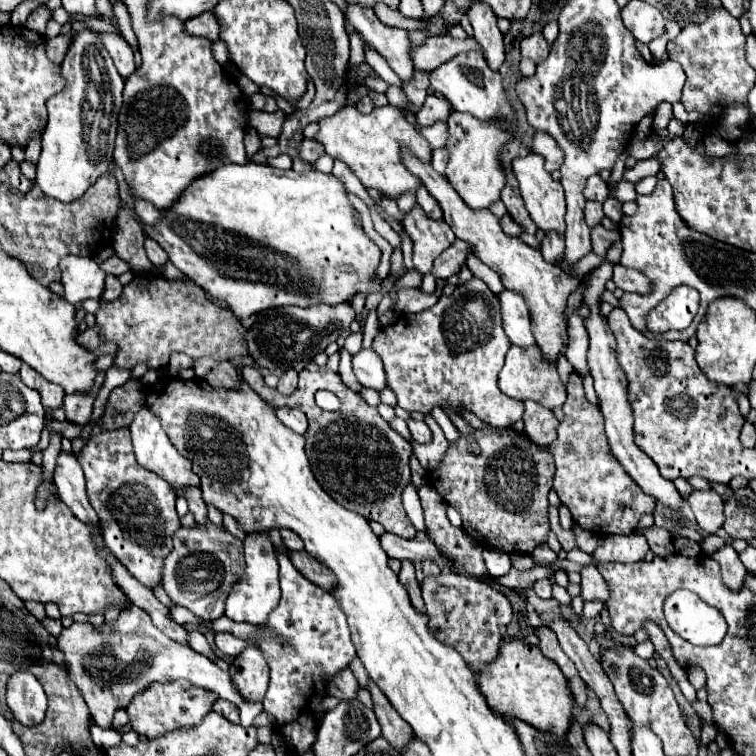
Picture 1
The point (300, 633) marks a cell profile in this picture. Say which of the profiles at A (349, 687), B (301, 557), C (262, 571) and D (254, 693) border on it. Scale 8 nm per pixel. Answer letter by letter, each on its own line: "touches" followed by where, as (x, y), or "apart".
A: touches (332, 677)
B: touches (305, 576)
C: touches (279, 586)
D: touches (268, 670)

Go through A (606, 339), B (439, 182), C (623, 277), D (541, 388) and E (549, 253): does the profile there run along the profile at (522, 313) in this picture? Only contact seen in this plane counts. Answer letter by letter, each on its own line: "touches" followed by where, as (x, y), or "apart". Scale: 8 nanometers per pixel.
A: apart
B: touches (528, 309)
C: apart
D: touches (524, 346)
E: apart

